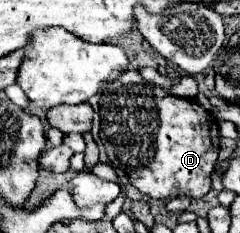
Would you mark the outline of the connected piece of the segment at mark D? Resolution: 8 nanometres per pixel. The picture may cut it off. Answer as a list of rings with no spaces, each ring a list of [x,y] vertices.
[[[124,71],[102,91],[100,119],[100,139],[106,147],[108,161],[114,169],[124,171],[130,177],[132,185],[148,197],[170,199],[186,195],[190,199],[200,199],[210,191],[210,173],[218,159],[220,135],[216,119],[196,99],[174,97],[158,85],[146,81],[138,71]]]

